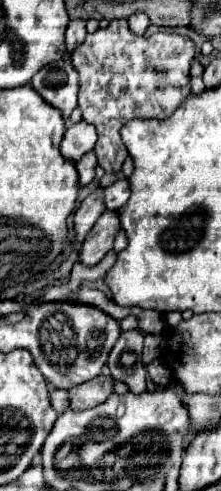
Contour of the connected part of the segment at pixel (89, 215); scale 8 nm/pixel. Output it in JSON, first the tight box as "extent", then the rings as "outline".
{"extent":[75,186,105,242],"outline":[[[97,186],[79,206],[79,210],[75,212],[75,232],[77,232],[77,240],[83,242],[85,234],[91,230],[91,226],[97,222],[97,218],[105,212],[105,202],[103,202],[103,186]]]}

